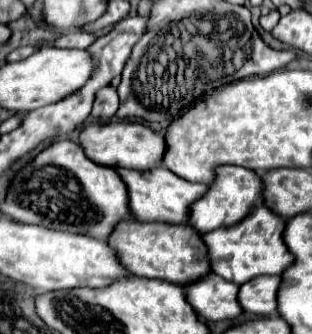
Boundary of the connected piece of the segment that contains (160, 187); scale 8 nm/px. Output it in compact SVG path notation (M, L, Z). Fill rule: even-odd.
M155 167L155 171L119 171L121 179L127 183L131 193L131 213L139 221L147 223L169 223L169 225L189 225L189 207L197 199L201 199L209 185L205 183L191 183L169 171L167 167Z

